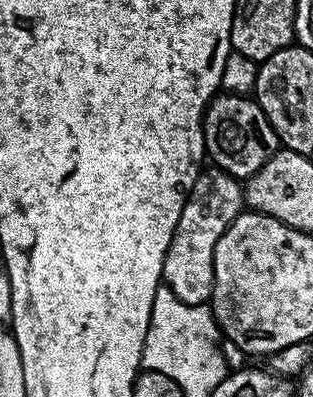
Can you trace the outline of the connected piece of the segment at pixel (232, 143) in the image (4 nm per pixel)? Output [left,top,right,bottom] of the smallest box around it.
[202,93,280,181]

